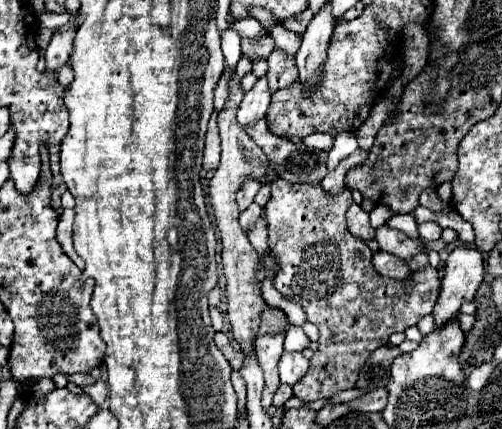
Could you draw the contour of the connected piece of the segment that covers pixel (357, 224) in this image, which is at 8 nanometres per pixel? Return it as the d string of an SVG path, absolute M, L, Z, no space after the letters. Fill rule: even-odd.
M354 203L346 215L346 221L348 221L348 229L352 235L360 237L360 239L372 239L374 237L374 229L370 225L370 219L368 219L368 213L362 211L362 207L358 203Z

